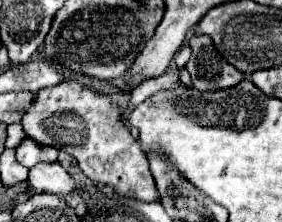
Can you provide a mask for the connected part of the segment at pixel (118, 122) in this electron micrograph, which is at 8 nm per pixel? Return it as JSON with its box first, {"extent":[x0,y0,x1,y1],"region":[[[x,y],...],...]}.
{"extent":[22,82,158,202],"region":[[[62,82],[42,88],[34,94],[32,106],[24,110],[22,126],[36,144],[68,152],[90,180],[106,182],[122,196],[158,202],[158,190],[148,168],[148,158],[138,140],[130,136],[130,128],[122,122],[118,104],[108,94],[96,92],[80,82]]]}

